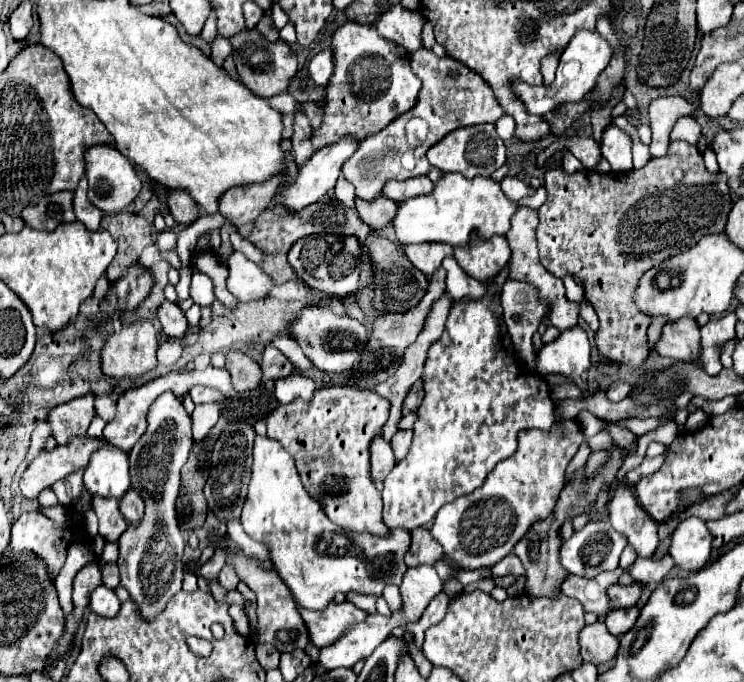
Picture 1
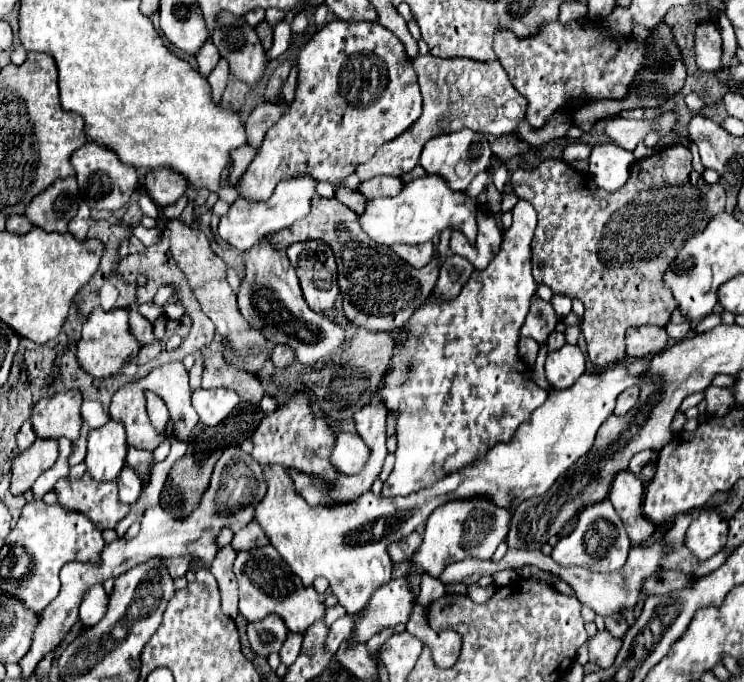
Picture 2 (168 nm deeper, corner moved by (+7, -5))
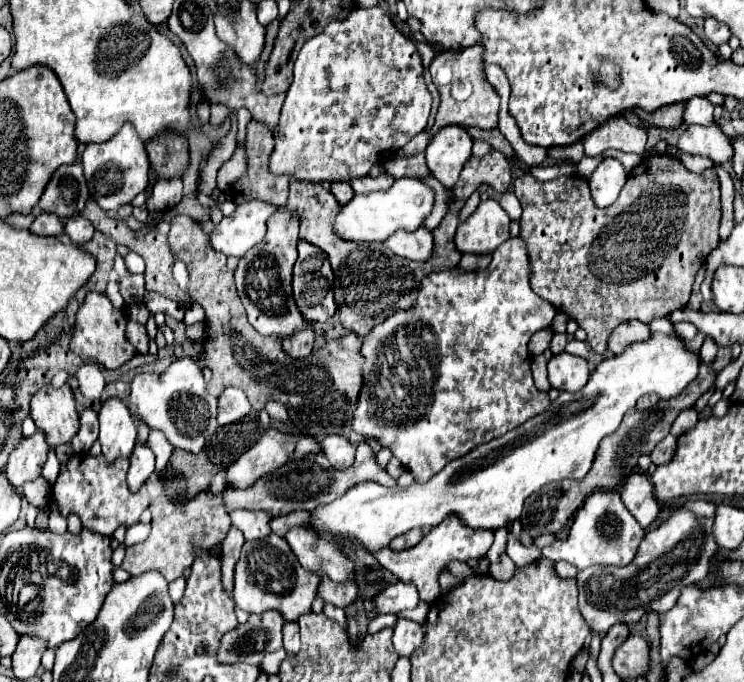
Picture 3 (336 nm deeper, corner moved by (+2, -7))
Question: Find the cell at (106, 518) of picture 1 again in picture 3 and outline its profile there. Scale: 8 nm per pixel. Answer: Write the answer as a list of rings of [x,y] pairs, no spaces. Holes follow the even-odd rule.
[[[74,453],[66,465],[60,467],[56,477],[56,485],[52,485],[52,497],[56,497],[56,511],[62,517],[70,513],[82,519],[82,525],[90,531],[98,531],[102,535],[112,537],[112,533],[124,525],[130,527],[140,521],[140,515],[150,505],[150,495],[146,491],[146,483],[140,487],[138,493],[132,493],[126,483],[128,459],[114,459],[106,461],[104,455],[90,455],[90,453]]]

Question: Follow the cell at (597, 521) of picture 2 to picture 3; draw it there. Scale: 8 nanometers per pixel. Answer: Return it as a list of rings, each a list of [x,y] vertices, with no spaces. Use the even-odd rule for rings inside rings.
[[[596,491],[596,495],[590,495],[584,507],[576,511],[568,537],[564,541],[554,541],[552,545],[546,545],[542,549],[542,555],[552,561],[568,561],[580,571],[596,563],[628,565],[634,559],[644,535],[646,529],[642,529],[638,521],[628,513],[618,493],[612,495],[610,491]]]

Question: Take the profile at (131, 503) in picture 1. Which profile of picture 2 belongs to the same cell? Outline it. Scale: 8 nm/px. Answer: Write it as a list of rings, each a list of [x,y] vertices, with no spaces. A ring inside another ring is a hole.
[[[131,467],[123,469],[117,485],[119,485],[119,501],[121,503],[133,505],[139,499],[141,485],[139,485],[139,477],[135,477],[135,473],[131,473]]]

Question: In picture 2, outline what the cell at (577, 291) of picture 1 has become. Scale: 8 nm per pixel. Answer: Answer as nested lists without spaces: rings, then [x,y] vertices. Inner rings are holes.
[[[553,295],[551,305],[553,305],[553,309],[555,309],[559,319],[563,319],[571,311],[571,299],[565,297],[565,295]]]

